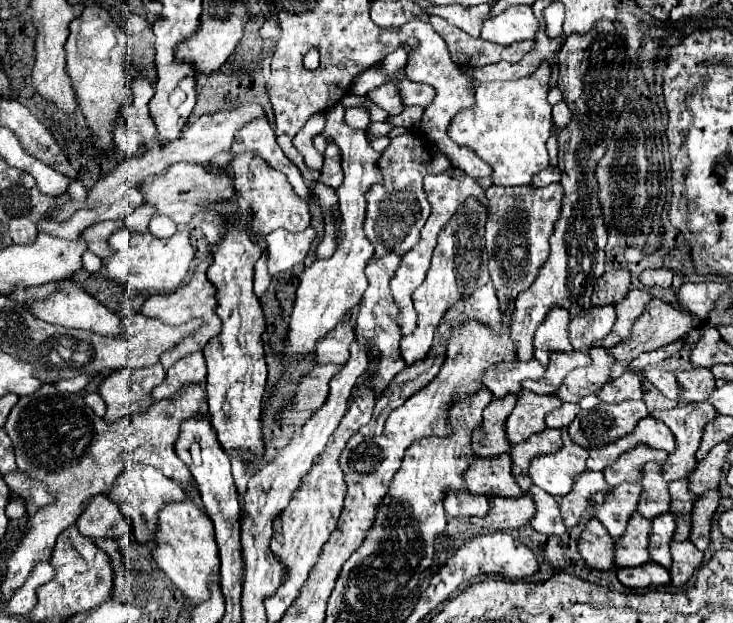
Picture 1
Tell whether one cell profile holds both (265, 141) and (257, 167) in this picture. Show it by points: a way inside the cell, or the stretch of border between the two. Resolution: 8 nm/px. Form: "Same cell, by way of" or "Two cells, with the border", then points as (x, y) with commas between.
Two cells, with the border (234, 155), (246, 151), (260, 154), (271, 166), (275, 167), (275, 170), (285, 174), (289, 179), (290, 185), (297, 191), (297, 194), (307, 202)

